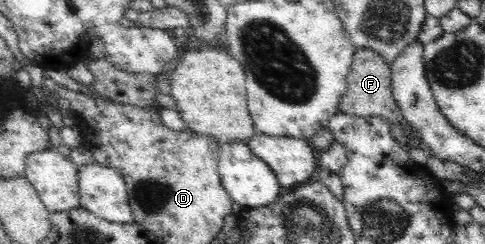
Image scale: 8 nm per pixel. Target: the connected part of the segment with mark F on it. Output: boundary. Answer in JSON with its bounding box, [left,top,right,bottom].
[338,48,401,123]

